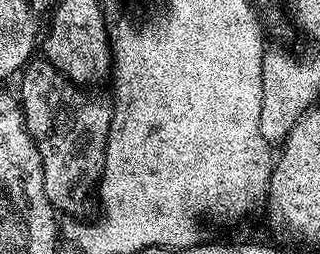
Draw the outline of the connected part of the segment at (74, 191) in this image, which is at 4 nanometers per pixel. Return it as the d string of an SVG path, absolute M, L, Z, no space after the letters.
M31 59L21 70L20 104L26 130L40 151L44 195L55 210L74 213L95 192L104 167L106 136L114 106L109 96L87 91L62 74L51 61Z

